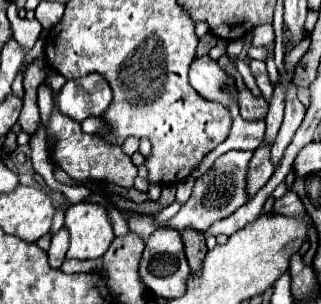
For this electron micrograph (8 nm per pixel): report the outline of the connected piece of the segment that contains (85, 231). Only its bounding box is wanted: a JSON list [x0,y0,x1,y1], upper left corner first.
[64,203,114,259]

